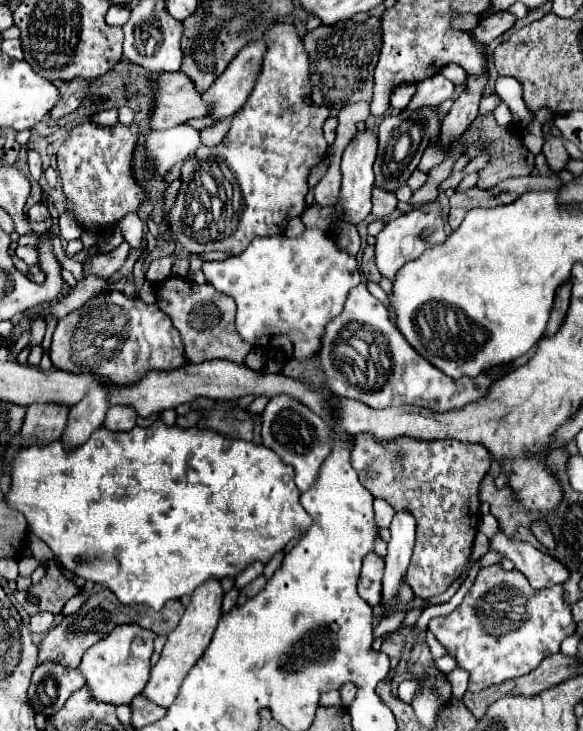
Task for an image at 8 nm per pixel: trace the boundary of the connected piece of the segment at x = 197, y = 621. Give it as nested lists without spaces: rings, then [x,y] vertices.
[[[208,579],[208,583],[200,585],[192,593],[190,605],[186,607],[178,627],[168,635],[168,641],[166,641],[162,653],[160,653],[160,659],[150,671],[150,681],[142,691],[150,701],[158,703],[160,707],[170,707],[174,703],[184,677],[196,665],[198,657],[206,651],[206,647],[210,645],[212,633],[214,633],[218,619],[222,615],[222,597],[224,597],[224,589],[222,589],[220,581],[216,581],[216,579]]]

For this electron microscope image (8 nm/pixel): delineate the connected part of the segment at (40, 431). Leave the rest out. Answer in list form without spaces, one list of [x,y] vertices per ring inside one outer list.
[[[32,403],[28,405],[22,425],[22,445],[50,443],[62,437],[68,423],[70,407],[56,403]]]

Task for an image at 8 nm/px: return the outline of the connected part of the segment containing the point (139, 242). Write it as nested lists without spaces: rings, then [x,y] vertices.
[[[136,213],[127,214],[118,222],[118,226],[121,229],[124,240],[130,243],[131,247],[135,249],[143,247],[146,223]]]

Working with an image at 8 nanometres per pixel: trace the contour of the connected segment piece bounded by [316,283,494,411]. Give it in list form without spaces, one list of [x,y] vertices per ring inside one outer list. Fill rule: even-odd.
[[[364,283],[350,291],[342,313],[326,325],[316,365],[332,393],[362,401],[376,409],[392,405],[418,405],[432,411],[462,409],[466,403],[484,397],[494,383],[494,377],[488,377],[490,371],[484,371],[474,379],[464,377],[464,381],[452,381],[432,363],[424,361],[402,333],[396,331],[388,319],[388,309],[370,295]]]

